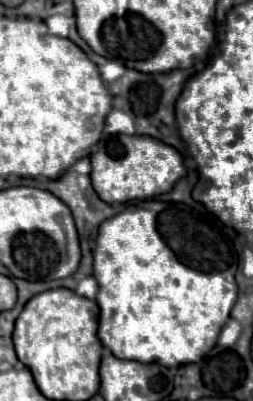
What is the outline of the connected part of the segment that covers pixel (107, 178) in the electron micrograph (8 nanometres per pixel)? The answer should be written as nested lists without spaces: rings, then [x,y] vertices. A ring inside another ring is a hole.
[[[126,134],[104,136],[94,146],[90,162],[92,162],[92,172],[90,172],[92,186],[96,194],[108,204],[146,200],[170,192],[172,186],[186,174],[178,150],[152,136],[126,136]]]

